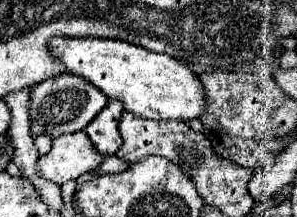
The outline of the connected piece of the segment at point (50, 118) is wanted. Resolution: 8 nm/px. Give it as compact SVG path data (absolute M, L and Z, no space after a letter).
M63 73L53 79L41 81L31 91L31 131L33 135L45 133L49 137L81 131L95 119L95 115L105 107L105 103L107 97L81 77Z

